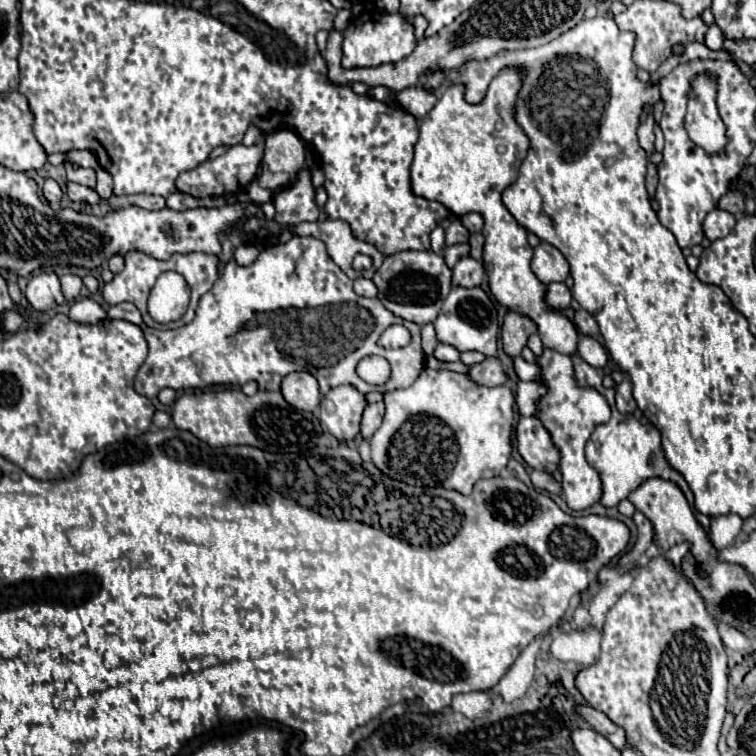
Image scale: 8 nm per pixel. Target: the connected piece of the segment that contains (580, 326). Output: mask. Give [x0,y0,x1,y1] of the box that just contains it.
[573,310,599,338]

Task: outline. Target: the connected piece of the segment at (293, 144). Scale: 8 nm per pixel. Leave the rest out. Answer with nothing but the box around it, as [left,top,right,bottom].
[263,128,305,176]

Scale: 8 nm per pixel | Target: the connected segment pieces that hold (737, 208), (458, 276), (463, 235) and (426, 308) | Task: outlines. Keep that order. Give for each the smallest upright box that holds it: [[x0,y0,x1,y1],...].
[[719,190,745,216],[453,256,485,288],[445,218,469,246],[373,250,451,326]]

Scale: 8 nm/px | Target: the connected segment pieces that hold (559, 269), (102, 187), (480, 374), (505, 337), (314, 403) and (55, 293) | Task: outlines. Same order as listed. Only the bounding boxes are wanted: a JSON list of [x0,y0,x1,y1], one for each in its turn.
[[531,242,569,284],[97,168,113,198],[469,358,509,386],[501,312,537,356],[281,372,319,412],[25,272,65,312]]

